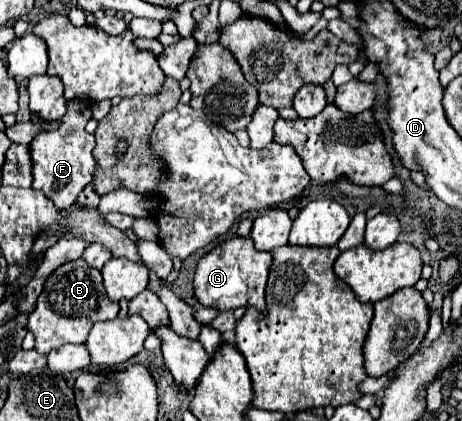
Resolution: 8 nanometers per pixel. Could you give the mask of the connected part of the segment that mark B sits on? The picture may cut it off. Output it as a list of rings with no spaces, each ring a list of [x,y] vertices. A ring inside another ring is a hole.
[[[81,258],[67,262],[47,278],[43,294],[37,300],[35,310],[29,314],[29,330],[35,336],[35,350],[39,354],[49,354],[51,350],[71,342],[83,344],[91,332],[91,326],[99,320],[113,320],[119,314],[119,304],[111,302],[105,294],[101,272],[87,266]],[[59,308],[67,308],[67,314]]]

